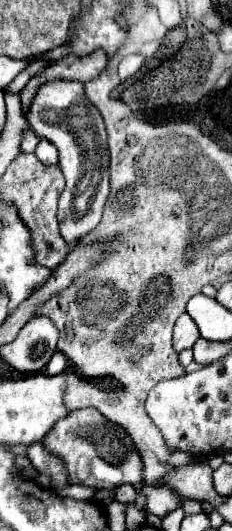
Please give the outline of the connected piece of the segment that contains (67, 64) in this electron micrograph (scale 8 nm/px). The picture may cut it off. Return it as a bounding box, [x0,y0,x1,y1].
[20,50,106,114]

